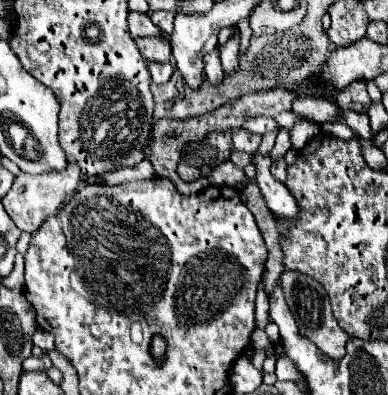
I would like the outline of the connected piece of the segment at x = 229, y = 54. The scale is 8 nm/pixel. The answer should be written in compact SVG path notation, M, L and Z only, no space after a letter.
M237 26L234 28L237 32L230 37L228 43L224 43L224 47L220 47L220 59L222 59L226 73L232 73L232 69L236 65L236 57L238 57L238 47L240 47L240 31Z

